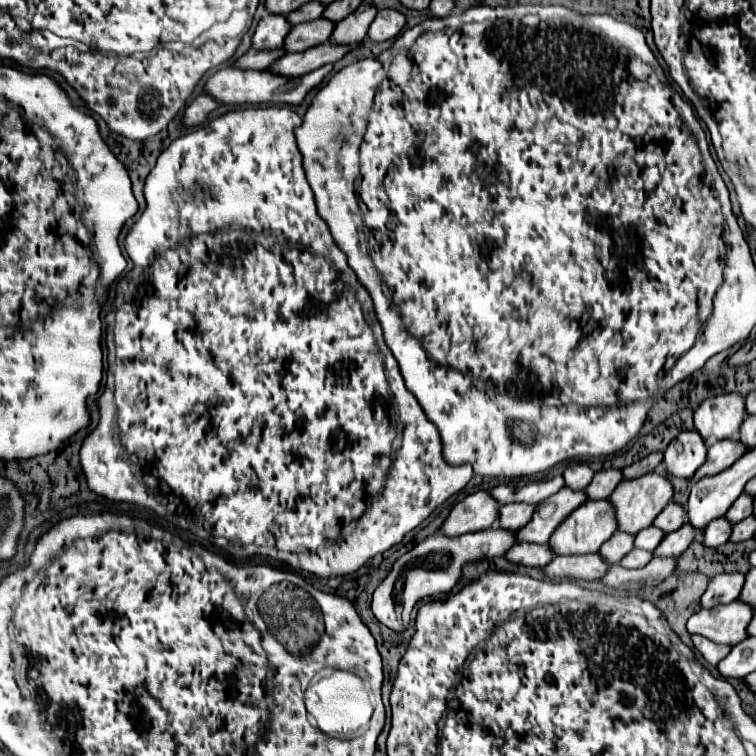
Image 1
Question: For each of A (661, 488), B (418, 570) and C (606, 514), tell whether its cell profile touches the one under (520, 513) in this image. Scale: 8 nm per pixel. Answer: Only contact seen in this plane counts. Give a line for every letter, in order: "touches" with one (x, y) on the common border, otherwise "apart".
A: apart
B: touches (505, 528)
C: apart

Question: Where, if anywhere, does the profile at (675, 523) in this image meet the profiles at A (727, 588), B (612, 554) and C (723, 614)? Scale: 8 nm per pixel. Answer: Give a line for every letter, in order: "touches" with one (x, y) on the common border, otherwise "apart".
A: apart
B: apart
C: apart

